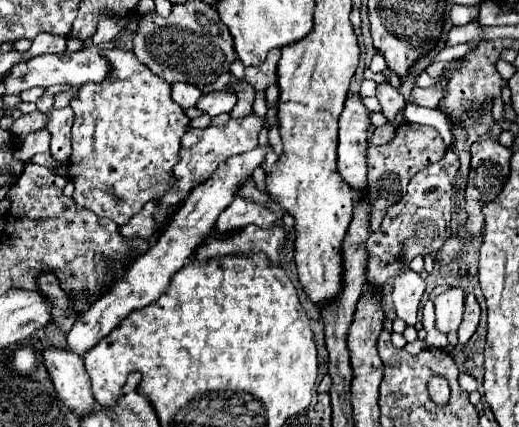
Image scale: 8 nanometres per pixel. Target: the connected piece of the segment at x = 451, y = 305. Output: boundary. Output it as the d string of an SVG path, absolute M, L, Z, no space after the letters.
M457 287L441 293L435 297L435 315L437 315L437 329L441 333L457 331L463 319L463 297L465 293Z

